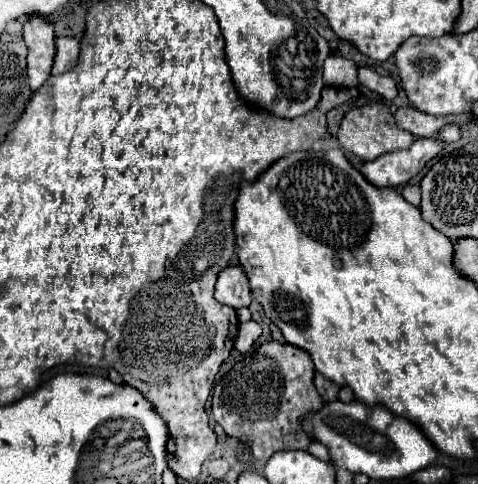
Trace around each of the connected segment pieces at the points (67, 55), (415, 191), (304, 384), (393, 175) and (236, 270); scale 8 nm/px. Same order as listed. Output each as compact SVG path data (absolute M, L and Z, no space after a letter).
M56 38L56 56L52 74L62 74L68 68L74 68L80 54L80 42L74 38Z
M408 184L408 186L404 186L402 196L404 196L408 202L412 202L414 206L420 206L420 202L422 202L422 192L420 192L420 186L418 186L418 184Z
M274 340L264 342L216 384L212 414L228 436L252 446L258 462L266 462L274 452L304 450L310 438L302 432L300 418L324 404L314 388L314 372L314 362L302 348Z
M418 138L406 150L394 150L378 156L372 162L366 162L360 170L370 184L384 186L400 186L414 178L432 158L436 158L444 150L444 142L440 138Z
M228 266L218 274L216 282L216 300L220 304L232 306L232 308L244 308L250 306L250 288L248 278L240 266Z

